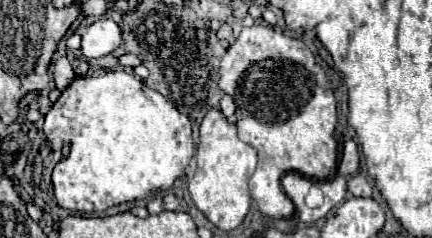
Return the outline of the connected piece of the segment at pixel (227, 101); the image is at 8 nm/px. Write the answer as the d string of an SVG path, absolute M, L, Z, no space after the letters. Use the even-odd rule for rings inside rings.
M224 94L224 96L222 96L222 100L220 100L220 108L222 108L224 116L226 116L230 122L234 122L234 120L236 120L236 116L234 116L236 104L234 104L234 98L232 98L230 94Z

